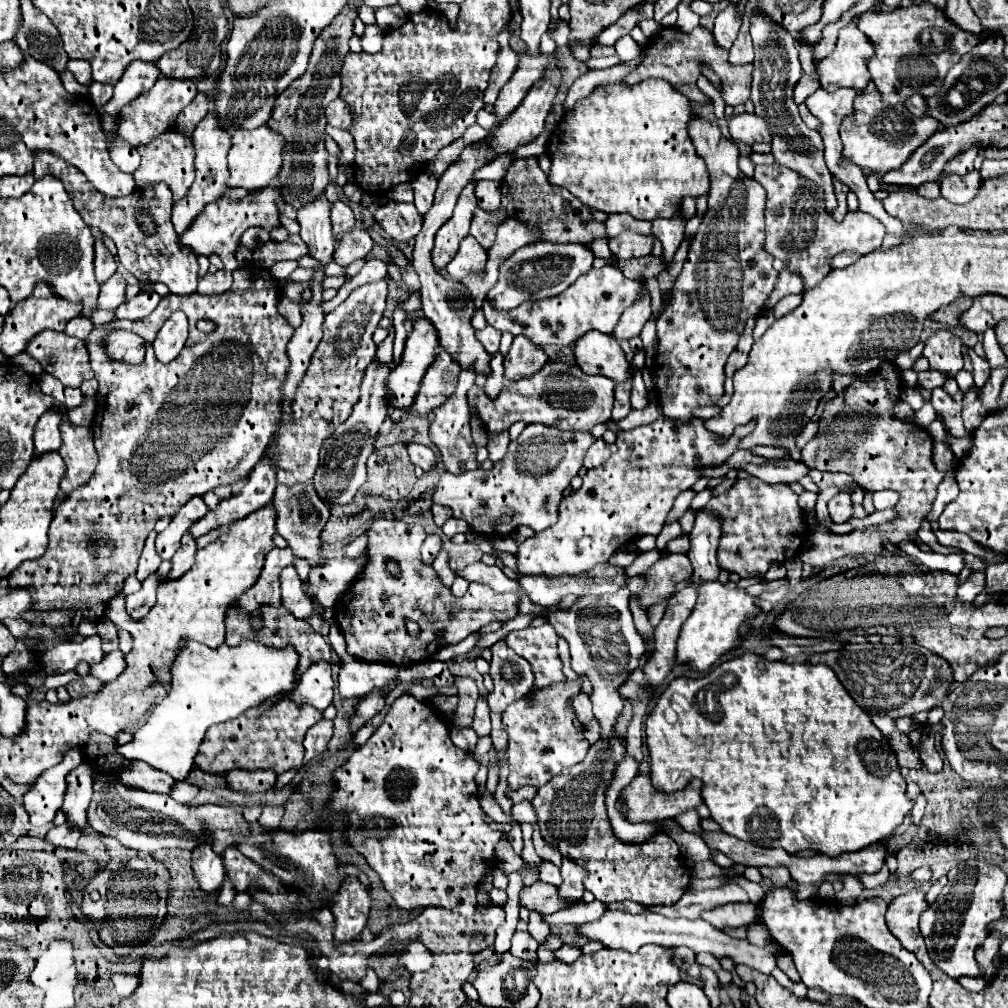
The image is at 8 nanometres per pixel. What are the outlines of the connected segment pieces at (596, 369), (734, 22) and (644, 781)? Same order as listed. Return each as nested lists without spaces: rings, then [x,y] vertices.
[[[587,332],[573,344],[575,364],[585,374],[603,374],[615,382],[623,382],[629,374],[629,362],[611,334]]]
[[[727,4],[727,8],[715,18],[713,36],[719,46],[731,48],[741,28],[741,14],[737,14],[737,4]]]
[[[639,774],[627,788],[623,790],[627,804],[627,820],[629,822],[649,822],[661,818],[675,818],[691,808],[699,808],[701,798],[701,780],[691,780],[679,792],[659,792],[649,774]]]

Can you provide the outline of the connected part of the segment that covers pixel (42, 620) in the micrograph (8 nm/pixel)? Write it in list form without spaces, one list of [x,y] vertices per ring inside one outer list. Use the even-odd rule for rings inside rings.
[[[247,262],[233,272],[233,288],[221,296],[199,298],[199,294],[169,294],[143,320],[115,320],[111,326],[107,326],[107,330],[93,328],[87,340],[87,348],[91,356],[91,368],[99,382],[97,414],[101,414],[101,398],[107,398],[107,428],[99,428],[93,422],[99,464],[89,484],[65,496],[65,504],[56,508],[49,528],[49,546],[45,556],[39,560],[23,562],[9,576],[11,586],[31,586],[33,612],[29,612],[25,618],[41,626],[27,632],[27,638],[33,640],[29,650],[35,656],[47,652],[57,644],[55,630],[63,630],[67,634],[77,632],[81,616],[75,610],[107,604],[115,596],[115,590],[123,586],[123,580],[135,574],[145,540],[159,518],[177,514],[179,508],[193,496],[203,496],[217,486],[237,484],[239,480],[249,476],[251,468],[263,458],[263,452],[279,422],[281,384],[287,372],[285,346],[293,336],[293,328],[277,310],[279,296],[279,282],[269,274],[269,270],[255,262]],[[175,310],[183,310],[189,318],[189,340],[173,362],[161,364],[155,358],[151,344],[163,322]],[[197,320],[211,320],[215,324],[215,330],[201,332],[197,328]],[[115,328],[131,328],[145,340],[147,356],[143,364],[123,364],[107,356],[107,350],[103,348],[103,336],[107,332],[113,332]],[[87,522],[97,522],[99,526],[95,530],[87,530]],[[91,538],[97,538],[97,558],[87,552],[87,542]]]

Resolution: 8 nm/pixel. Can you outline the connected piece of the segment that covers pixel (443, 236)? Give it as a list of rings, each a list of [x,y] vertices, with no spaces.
[[[471,180],[463,188],[453,216],[435,234],[435,246],[433,246],[433,264],[435,264],[435,268],[445,268],[449,264],[449,260],[455,256],[455,252],[459,248],[459,240],[463,240],[463,236],[469,234],[471,214],[477,208],[475,184],[477,182]]]

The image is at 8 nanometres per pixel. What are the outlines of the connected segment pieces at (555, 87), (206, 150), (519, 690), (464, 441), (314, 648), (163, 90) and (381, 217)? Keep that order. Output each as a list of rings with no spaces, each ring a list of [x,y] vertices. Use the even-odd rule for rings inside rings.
[[[551,68],[547,80],[539,88],[531,88],[519,108],[491,132],[491,144],[497,152],[513,152],[517,146],[533,142],[545,126],[545,118],[553,106],[553,100],[561,86],[561,68]],[[553,74],[553,82],[551,82]]]
[[[207,114],[205,120],[197,124],[197,128],[193,132],[193,146],[195,146],[195,182],[189,188],[189,192],[185,194],[185,198],[181,198],[181,200],[177,200],[173,204],[171,222],[173,222],[177,232],[187,232],[187,224],[191,224],[191,220],[195,220],[195,216],[199,216],[199,212],[203,212],[203,208],[211,200],[221,198],[225,192],[229,196],[233,196],[233,194],[247,194],[247,192],[243,192],[243,188],[227,190],[227,176],[229,176],[227,152],[231,148],[231,136],[225,130],[219,128],[219,122],[217,122],[215,114]]]
[[[499,640],[497,644],[493,644],[491,646],[491,652],[493,652],[493,658],[491,658],[491,678],[493,678],[493,684],[495,684],[495,688],[493,688],[493,692],[489,694],[489,698],[487,698],[487,702],[489,702],[489,708],[491,708],[491,740],[493,740],[493,746],[497,748],[497,760],[501,760],[501,750],[507,746],[507,732],[505,732],[505,728],[503,728],[503,724],[501,724],[501,714],[503,714],[503,710],[511,704],[511,702],[515,702],[515,700],[519,700],[519,698],[523,698],[531,688],[533,688],[533,682],[535,682],[535,676],[533,676],[533,670],[531,670],[531,664],[525,660],[525,658],[521,658],[521,656],[517,656],[503,640]]]
[[[465,368],[465,370],[461,372],[461,376],[459,376],[461,386],[455,390],[455,394],[453,394],[443,406],[435,408],[433,420],[429,422],[429,438],[431,438],[431,442],[439,448],[441,458],[443,458],[443,464],[445,464],[445,468],[447,468],[451,474],[475,470],[475,468],[479,466],[477,460],[475,460],[477,446],[473,444],[473,438],[471,438],[469,412],[467,412],[467,392],[469,392],[469,388],[473,386],[475,376],[477,376],[477,372],[475,372],[473,368]]]
[[[261,606],[261,612],[265,612],[261,620],[261,628],[257,634],[257,642],[273,646],[273,648],[287,648],[293,646],[299,654],[297,664],[297,676],[301,676],[311,664],[319,660],[331,660],[331,646],[311,628],[307,620],[295,618],[289,610],[273,608],[273,606]]]
[[[161,76],[149,92],[137,96],[133,100],[133,116],[117,116],[117,134],[127,140],[131,146],[147,144],[155,136],[167,132],[167,128],[175,128],[175,120],[179,112],[195,98],[197,88],[193,80],[171,80],[167,76]]]
[[[389,200],[385,206],[377,208],[373,216],[395,242],[407,242],[415,238],[423,228],[423,216],[417,212],[413,202],[407,204]]]

